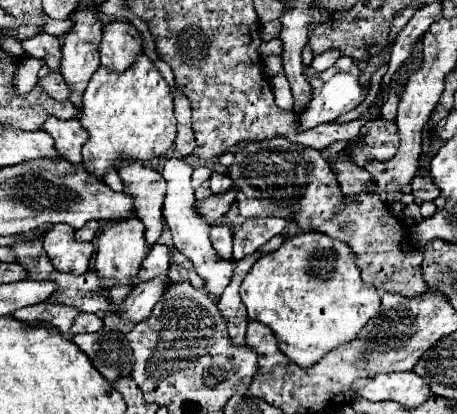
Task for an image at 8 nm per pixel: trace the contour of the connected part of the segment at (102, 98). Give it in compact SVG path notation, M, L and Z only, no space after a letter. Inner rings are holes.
M146 53L136 55L134 63L122 73L98 67L84 93L80 123L90 133L90 139L82 149L82 163L96 179L102 179L106 169L118 165L118 161L152 161L154 157L164 155L176 139L170 85Z

